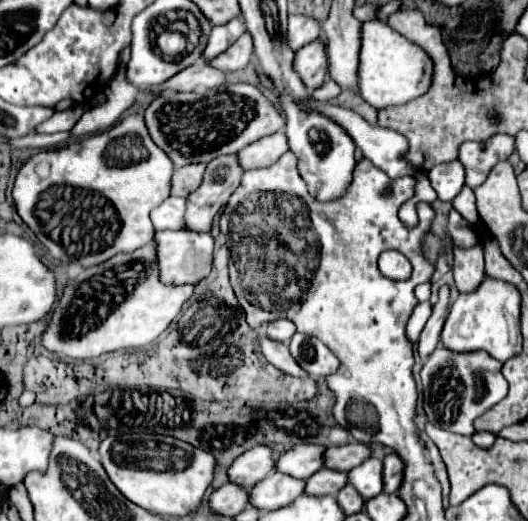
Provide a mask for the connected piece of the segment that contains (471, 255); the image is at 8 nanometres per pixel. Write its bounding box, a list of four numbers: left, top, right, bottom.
[453,244,485,292]

